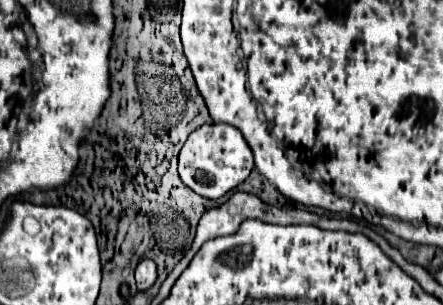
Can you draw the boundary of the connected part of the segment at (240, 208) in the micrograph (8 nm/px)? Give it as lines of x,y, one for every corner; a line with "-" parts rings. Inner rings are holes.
234,192
224,204
220,204
220,206
216,206
216,208
210,208
208,212
202,214
200,224
198,224
198,228
196,228
196,238
194,238
194,242
192,242
192,248
190,248
188,254
180,260
180,272
186,270
190,258
198,252
198,248
200,248
204,242
208,242
208,240
212,240
212,238
218,238
218,236
234,234
234,232
240,228
240,224
242,224
244,220
250,220
250,218
262,220
262,222
270,222
270,224
314,224
314,226
326,228
326,230
338,230
338,228
340,228
338,220
336,220
336,226
334,226
334,220
328,218
328,216
318,216
318,214
312,214
312,212
306,212
306,210
294,210
294,208
292,208
292,210
282,210
282,208
264,204
264,202
262,202
258,196
254,196
254,194

